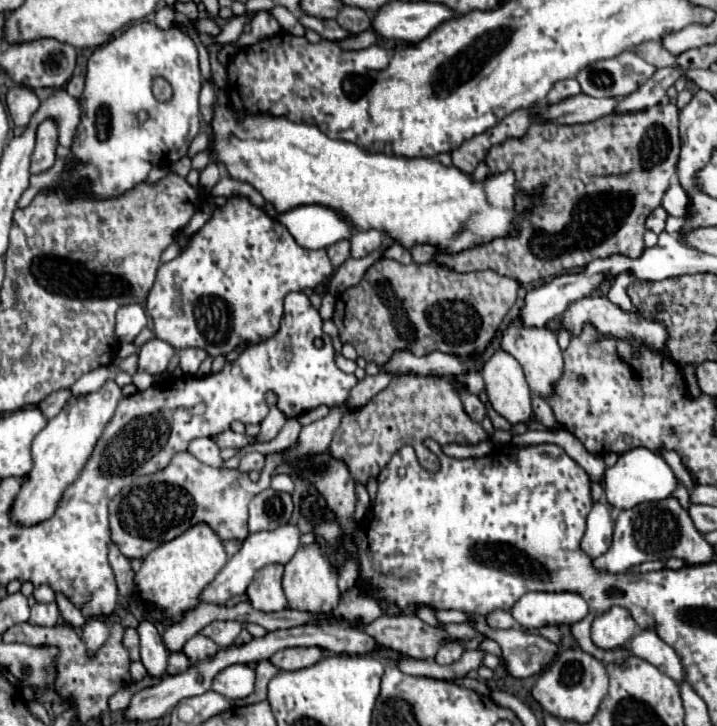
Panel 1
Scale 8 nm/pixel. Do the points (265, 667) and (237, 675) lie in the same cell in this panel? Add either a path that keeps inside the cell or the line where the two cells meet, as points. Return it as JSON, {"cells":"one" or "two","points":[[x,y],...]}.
{"cells":"two","points":[[240,702],[242,699],[249,697],[254,692],[256,676],[254,666]]}

